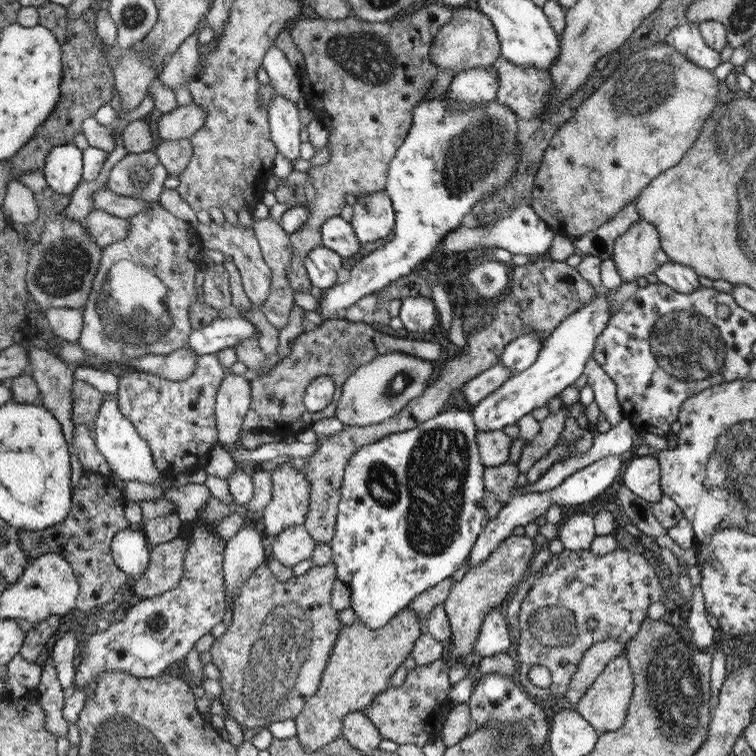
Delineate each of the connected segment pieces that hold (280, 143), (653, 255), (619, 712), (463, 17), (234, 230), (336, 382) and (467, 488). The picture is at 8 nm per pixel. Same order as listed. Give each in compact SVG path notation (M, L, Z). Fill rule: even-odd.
M273 94L275 100L271 104L269 110L269 118L271 118L271 138L277 144L277 152L281 152L293 166L293 162L299 158L299 120L297 120L297 112L295 112L295 104L279 98L277 94Z
M639 220L615 240L611 260L617 264L623 282L631 282L667 264L669 256L661 246L657 226L649 220Z
M613 658L605 670L593 680L591 688L581 696L581 700L575 704L575 712L593 726L593 730L601 736L605 732L617 732L625 726L625 720L629 716L629 706L635 692L635 676L629 666L627 658Z
M469 6L457 10L453 18L437 32L431 46L431 56L439 68L451 68L455 76L473 66L495 66L501 58L501 42L493 20L483 10L473 10Z
M213 220L209 224L197 222L195 224L195 234L197 234L199 242L201 242L201 248L221 252L227 258L227 262L237 266L237 270L241 274L245 294L249 296L253 306L261 306L265 302L265 298L269 296L273 274L271 274L271 268L265 264L265 258L261 254L261 246L259 246L259 242L255 238L253 224L251 226L241 226L241 224L229 224L227 220L223 224L215 224Z
M337 316L333 320L323 320L319 326L309 328L305 334L301 334L299 338L293 340L291 354L281 364L277 364L267 374L249 382L251 404L249 404L249 412L243 418L243 430L257 428L257 430L267 432L267 428L275 430L275 426L277 426L277 428L301 432L301 430L309 428L315 420L333 418L335 410L337 410L339 396L341 396L341 388L343 388L343 382L347 380L347 376L353 374L359 366L371 362L377 356L385 356L389 352L409 354L413 358L421 358L427 362L435 362L443 354L441 346L435 342L421 342L421 340L411 340L411 338L393 338L393 336L387 336L387 334L373 330L365 322L347 322L341 316ZM305 336L307 336L307 344L313 344L311 352L303 350L303 338ZM319 376L327 376L333 380L331 382L333 384L333 398L323 412L311 414L311 412L305 412L303 396L305 396L307 386Z
M447 410L439 412L433 416L433 420L427 420L425 424L411 428L407 432L397 432L393 436L387 436L383 440L377 440L375 444L369 444L365 448L359 448L353 454L353 460L349 460L349 466L343 470L343 482L341 482L341 502L339 502L339 512L337 512L337 532L331 540L331 554L333 562L337 564L337 580L349 584L351 588L351 608L355 614L355 620L365 622L369 628L383 628L393 616L405 612L409 608L411 600L415 600L421 592L427 592L429 588L441 584L447 580L459 566L461 562L471 554L477 538L481 536L483 528L489 524L489 514L485 512L485 466L479 462L477 454L477 442L475 442L475 422L469 412L463 410Z

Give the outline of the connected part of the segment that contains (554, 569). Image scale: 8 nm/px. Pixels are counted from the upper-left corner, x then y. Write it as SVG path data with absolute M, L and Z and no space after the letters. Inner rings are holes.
M555 548L551 558L543 564L541 574L529 586L519 610L521 638L515 648L515 662L519 666L521 690L531 698L549 694L563 698L581 656L593 644L603 644L605 640L615 640L625 646L639 634L647 618L647 608L655 602L663 604L667 612L675 608L673 594L667 602L667 594L645 556L631 550L613 550L605 556L597 556L589 548L581 552ZM589 620L597 622L593 630L587 626ZM533 666L543 666L551 674L547 688L529 682L527 674Z

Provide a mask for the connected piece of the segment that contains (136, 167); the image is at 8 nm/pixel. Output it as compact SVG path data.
M155 152L143 154L127 154L121 162L111 170L111 180L107 182L107 190L121 196L141 196L145 200L159 200L165 190L165 180L169 172L161 164Z

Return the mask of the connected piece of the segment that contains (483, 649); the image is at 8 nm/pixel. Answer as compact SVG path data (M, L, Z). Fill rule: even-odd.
M493 608L493 612L485 616L477 642L473 644L475 656L487 658L495 654L507 654L511 650L511 638L507 632L509 632L509 626L505 618L501 616L501 612L497 612L497 608Z

